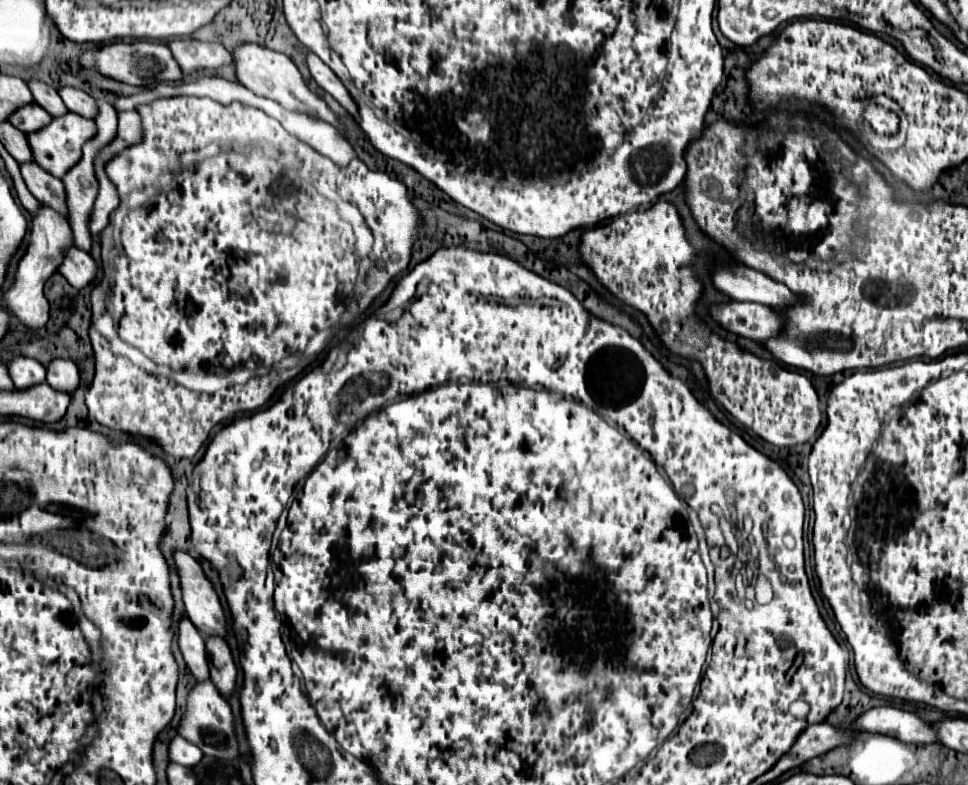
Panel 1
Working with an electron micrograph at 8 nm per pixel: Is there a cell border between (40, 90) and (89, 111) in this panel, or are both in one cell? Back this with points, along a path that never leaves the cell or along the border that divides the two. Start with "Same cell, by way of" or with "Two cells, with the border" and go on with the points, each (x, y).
Two cells, with the border (57, 89), (57, 94), (59, 94), (61, 100), (65, 103), (65, 106), (68, 108), (68, 111)

